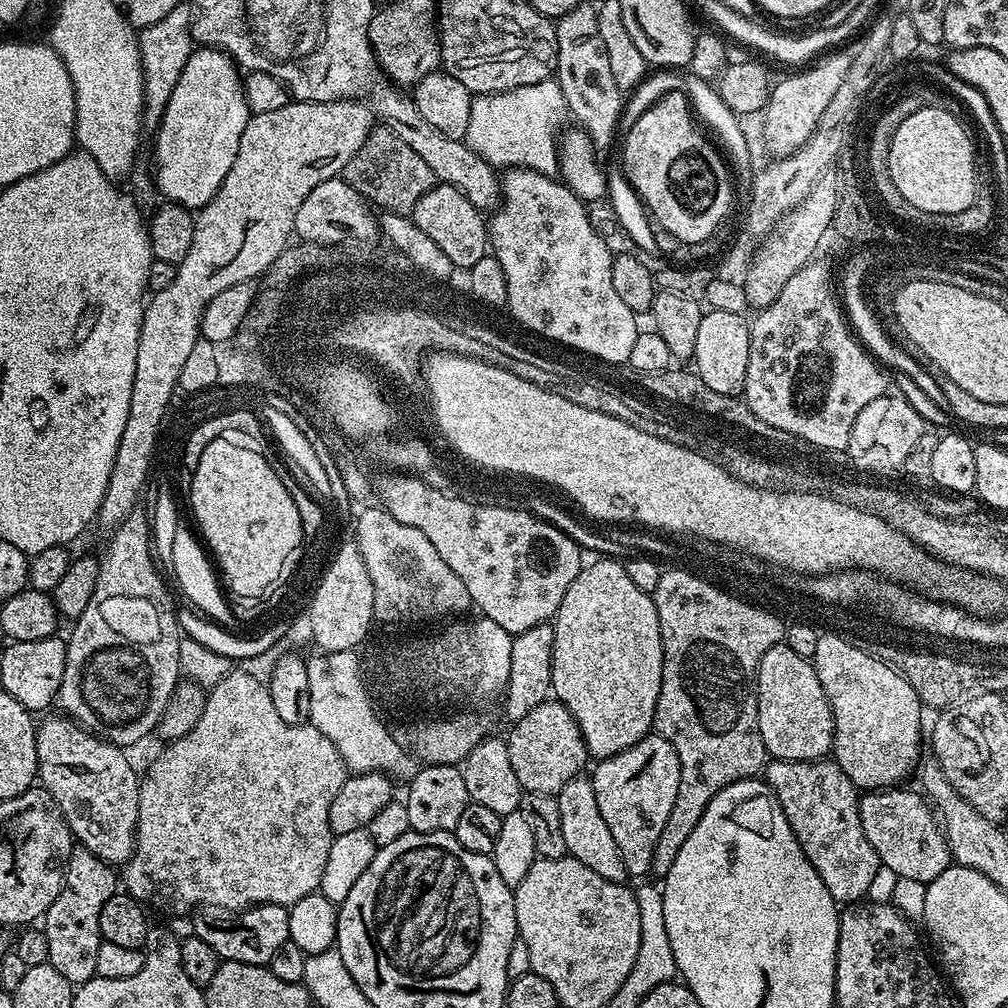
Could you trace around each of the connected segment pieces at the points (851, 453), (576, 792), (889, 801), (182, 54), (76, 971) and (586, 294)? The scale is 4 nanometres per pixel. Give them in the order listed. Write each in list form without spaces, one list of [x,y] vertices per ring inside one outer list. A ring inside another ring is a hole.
[[[885,394],[868,402],[855,416],[846,456],[860,470],[872,474],[892,474],[903,467],[914,443],[925,434],[924,419],[908,401],[898,394]]]
[[[577,778],[566,782],[556,796],[558,815],[562,818],[562,835],[566,841],[568,855],[573,856],[582,866],[590,866],[594,874],[600,875],[615,884],[623,884],[629,879],[626,866],[622,862],[622,854],[618,854],[618,846],[614,842],[614,834],[610,834],[610,826],[602,819],[602,810],[598,810],[598,800],[594,798],[594,786],[591,779]]]
[[[897,786],[865,791],[860,798],[862,830],[866,830],[866,838],[870,846],[874,846],[881,865],[887,871],[889,868],[893,877],[910,878],[928,885],[954,864],[952,851],[931,803],[919,791],[907,792],[906,789]]]
[[[180,3],[158,22],[139,29],[140,61],[144,75],[144,114],[142,124],[145,129],[152,130],[159,125],[166,104],[170,102],[170,94],[174,94],[174,86],[178,86],[178,78],[182,78],[182,66],[190,58],[194,50],[192,39],[192,9],[187,3]]]
[[[77,843],[64,870],[64,885],[58,898],[49,906],[42,917],[42,930],[46,934],[46,946],[50,946],[48,963],[74,986],[79,986],[96,976],[100,927],[98,918],[102,906],[118,892],[118,876],[113,865],[91,853],[86,846]]]
[[[509,168],[503,173],[500,182],[500,202],[498,210],[491,213],[490,219],[487,221],[488,226],[488,243],[490,245],[491,255],[498,258],[498,262],[502,262],[502,270],[506,273],[506,294],[508,302],[507,311],[512,311],[512,316],[524,328],[529,328],[532,332],[537,332],[540,336],[545,336],[548,340],[557,340],[560,344],[565,344],[568,348],[577,348],[580,352],[585,352],[588,356],[597,356],[600,360],[605,360],[608,364],[627,365],[630,358],[630,350],[634,346],[634,338],[638,331],[637,313],[630,310],[630,306],[626,306],[626,302],[622,302],[622,298],[618,294],[618,290],[614,290],[614,274],[612,273],[613,249],[608,249],[606,241],[600,237],[598,229],[592,225],[592,220],[588,217],[585,201],[579,200],[576,195],[568,189],[567,184],[559,179],[551,176],[543,176],[540,172],[535,172],[529,168]]]

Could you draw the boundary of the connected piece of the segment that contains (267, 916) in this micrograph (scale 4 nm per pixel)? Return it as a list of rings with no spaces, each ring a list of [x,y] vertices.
[[[253,904],[239,912],[200,910],[192,918],[191,935],[202,938],[210,950],[219,954],[221,961],[233,960],[268,966],[274,954],[278,954],[278,946],[289,940],[290,918],[288,908],[282,904]]]

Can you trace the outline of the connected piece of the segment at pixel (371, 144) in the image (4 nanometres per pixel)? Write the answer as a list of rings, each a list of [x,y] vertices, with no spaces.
[[[383,126],[373,127],[371,134],[362,142],[358,154],[346,162],[343,180],[357,191],[369,205],[385,212],[411,213],[413,206],[438,183],[426,162],[398,134]]]

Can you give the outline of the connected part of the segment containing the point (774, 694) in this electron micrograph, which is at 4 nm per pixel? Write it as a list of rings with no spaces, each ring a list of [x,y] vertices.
[[[786,643],[762,654],[756,671],[758,730],[772,760],[822,760],[832,751],[834,718],[811,660],[798,658]]]

